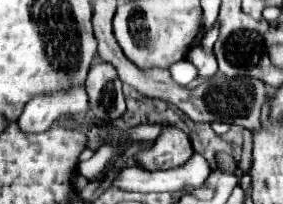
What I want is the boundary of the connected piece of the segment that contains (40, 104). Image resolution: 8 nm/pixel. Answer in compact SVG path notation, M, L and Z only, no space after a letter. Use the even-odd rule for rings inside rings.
M85 88L53 92L51 96L41 94L25 106L19 118L19 128L23 132L45 132L59 118L59 114L87 112L87 106L89 98Z

